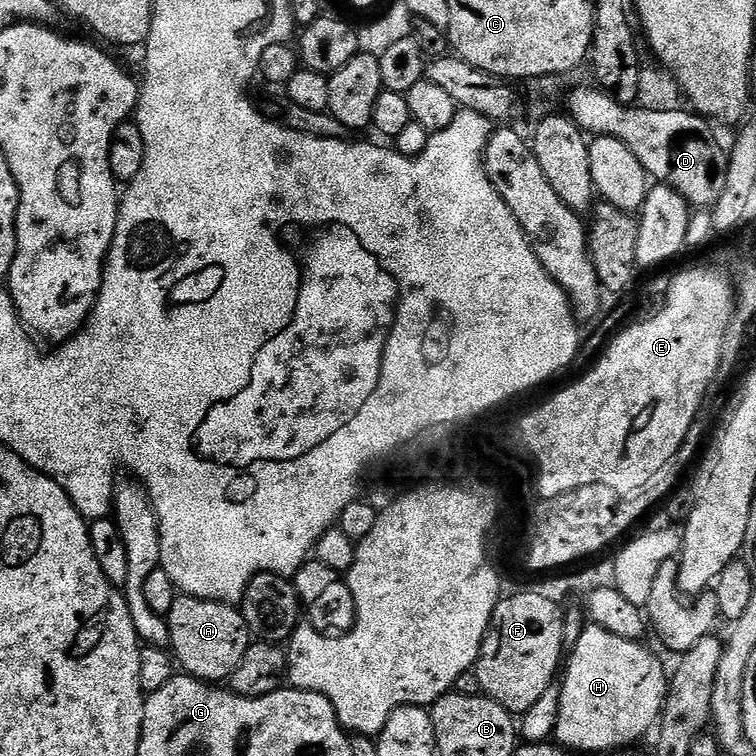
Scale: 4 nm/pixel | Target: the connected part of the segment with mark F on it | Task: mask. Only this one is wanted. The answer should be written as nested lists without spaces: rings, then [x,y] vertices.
[[[518,590],[513,597],[501,599],[496,605],[490,626],[484,635],[480,653],[476,659],[474,669],[480,690],[489,700],[498,702],[507,712],[513,714],[526,713],[543,692],[550,690],[552,684],[557,683],[558,673],[562,668],[562,661],[566,656],[566,645],[562,626],[565,613],[561,605],[542,598],[531,590]]]

